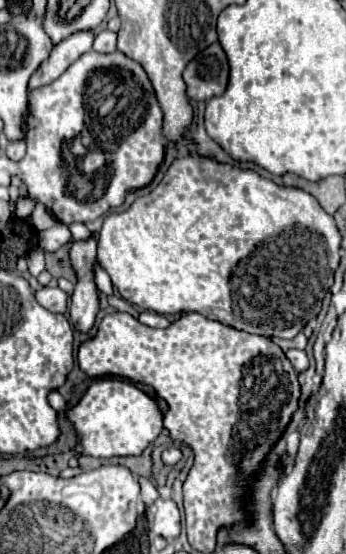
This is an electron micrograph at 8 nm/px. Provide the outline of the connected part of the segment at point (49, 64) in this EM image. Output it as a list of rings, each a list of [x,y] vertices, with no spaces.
[[[76,31],[58,45],[54,45],[46,63],[42,63],[42,67],[38,67],[38,71],[32,75],[30,89],[52,83],[58,75],[62,75],[62,71],[66,71],[66,67],[70,67],[70,63],[74,63],[82,53],[92,49],[92,41],[94,31]]]

